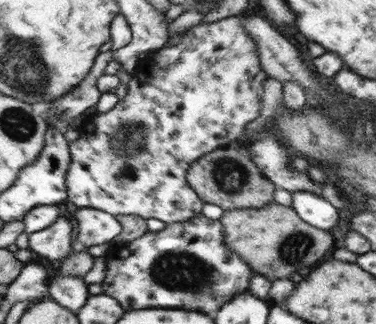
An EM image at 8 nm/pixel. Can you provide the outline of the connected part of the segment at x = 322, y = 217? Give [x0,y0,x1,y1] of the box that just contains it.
[293,191,339,231]

